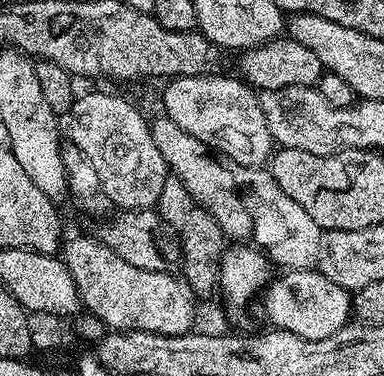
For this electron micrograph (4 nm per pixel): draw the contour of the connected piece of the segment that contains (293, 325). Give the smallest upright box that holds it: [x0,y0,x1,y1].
[261,270,352,340]

